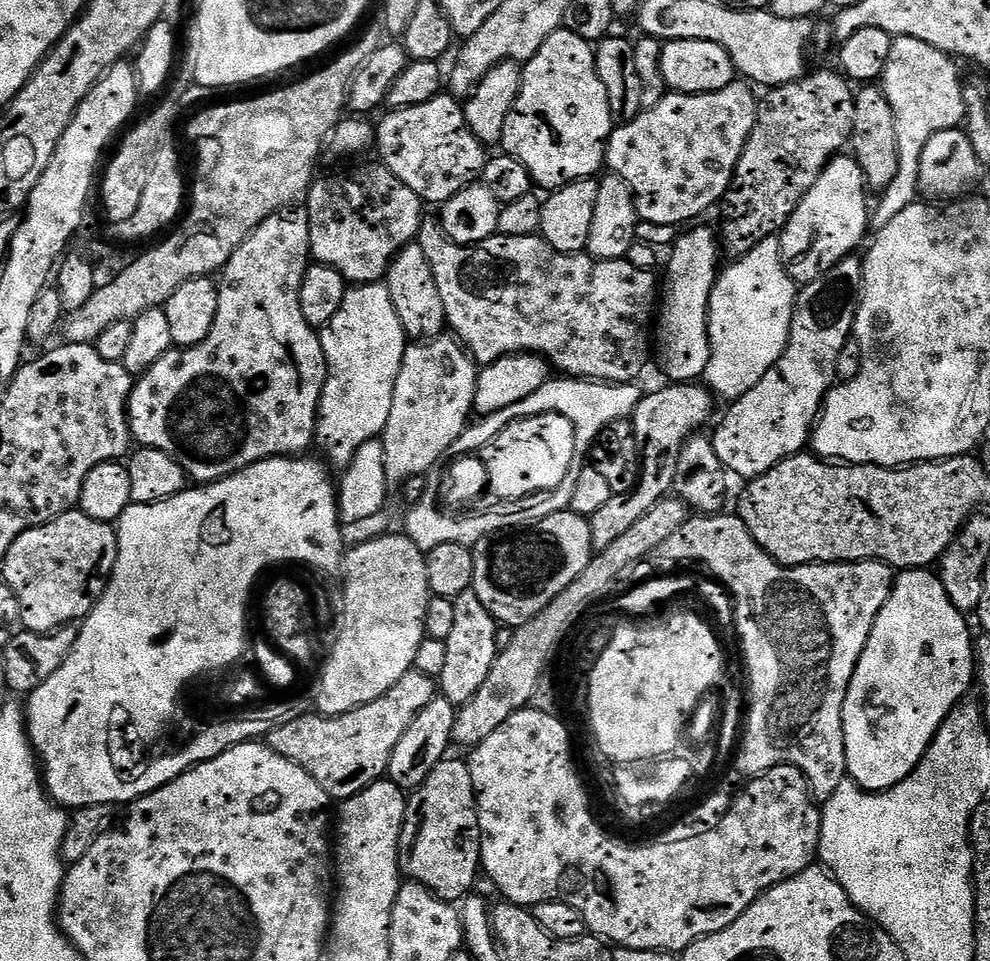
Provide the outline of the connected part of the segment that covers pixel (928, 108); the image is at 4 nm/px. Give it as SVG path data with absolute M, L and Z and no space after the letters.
M897 36L893 39L882 87L886 102L890 102L890 110L894 110L894 130L898 134L898 173L886 191L881 193L877 206L875 203L870 216L873 229L884 228L908 205L917 201L922 151L930 138L942 130L960 128L965 123L964 84L956 64L953 57L934 50L934 46L913 36Z

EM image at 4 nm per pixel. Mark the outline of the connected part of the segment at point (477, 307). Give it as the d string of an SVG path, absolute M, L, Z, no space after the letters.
M426 218L420 223L420 235L418 243L422 250L426 250L426 258L430 261L430 266L434 269L434 282L438 282L438 295L442 298L442 306L446 306L447 327L454 333L455 339L464 345L469 356L476 361L477 365L487 366L498 362L507 356L518 356L521 354L535 354L544 357L557 373L568 378L577 380L590 380L593 382L603 382L605 384L631 384L639 381L639 376L643 374L644 367L648 364L648 356L654 352L654 336L648 331L653 331L654 317L658 308L658 276L655 271L638 269L626 258L623 260L596 260L589 256L587 251L582 252L559 252L554 250L544 241L543 236L502 236L494 235L486 238L477 244L459 244L451 240L444 232L439 219Z

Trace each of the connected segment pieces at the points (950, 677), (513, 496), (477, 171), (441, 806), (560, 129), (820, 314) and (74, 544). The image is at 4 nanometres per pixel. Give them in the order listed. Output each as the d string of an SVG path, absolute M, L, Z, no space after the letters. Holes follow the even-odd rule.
M904 570L895 577L892 592L888 595L886 606L878 614L874 626L870 630L870 638L862 650L862 658L858 658L858 666L850 678L850 686L846 694L846 702L842 710L842 726L844 727L844 745L846 746L846 766L848 776L866 792L884 792L887 788L898 786L922 762L930 742L938 734L942 722L954 711L957 704L969 695L968 687L974 684L974 632L968 629L965 613L959 612L950 602L946 594L946 586L942 586L939 575L932 570Z
M553 412L516 420L507 427L482 454L490 473L491 485L498 496L505 502L534 502L543 498L560 480L560 452L564 452L568 462L572 462L577 456L573 435L570 421ZM520 498L524 500L518 500Z
M451 94L435 96L430 102L422 102L422 106L410 106L398 108L387 113L374 128L374 148L380 151L379 159L385 168L390 169L425 205L442 206L454 194L458 194L464 188L477 183L484 175L484 161L486 159L485 145L470 130L470 126L464 117L464 104Z
M445 758L422 787L407 797L400 862L409 881L426 886L439 900L460 902L475 889L476 875L482 872L480 827L474 778L463 759L452 759Z
M560 27L554 34L550 34L550 38L546 38L546 42L542 42L542 46L538 50L538 54L534 54L523 65L522 86L518 98L514 102L514 106L510 110L510 118L506 118L506 130L504 131L504 139L502 148L505 153L514 158L518 158L518 162L522 162L522 166L526 166L528 173L532 175L533 185L537 189L548 188L547 190L555 190L557 188L565 188L567 184L572 184L576 180L586 180L595 177L596 171L606 164L606 153L608 151L608 138L612 135L614 127L612 123L612 115L610 114L610 102L606 98L606 86L602 86L602 78L598 78L598 70L596 69L596 49L589 41L578 38L578 34L574 34L566 27Z
M853 254L799 289L796 309L792 312L788 347L753 389L727 405L724 421L717 426L716 433L711 433L714 450L718 450L718 458L722 458L733 477L761 476L775 464L781 464L809 447L810 437L824 407L824 397L837 383L838 354L842 354L842 346L846 346L856 326L863 274L861 257Z
M79 510L62 514L57 520L26 530L14 538L14 546L10 546L2 566L2 580L10 586L10 590L14 590L14 594L18 594L18 602L22 602L20 624L29 632L57 632L68 624L83 621L106 590L117 558L118 538L115 527L103 520L90 518Z

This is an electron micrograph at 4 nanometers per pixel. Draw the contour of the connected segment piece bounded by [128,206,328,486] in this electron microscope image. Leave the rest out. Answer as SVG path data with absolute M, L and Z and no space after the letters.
M293 206L266 218L266 222L259 224L248 235L246 242L242 242L242 246L238 246L238 250L234 250L228 264L218 276L220 301L218 302L218 314L214 318L214 326L210 330L210 334L205 340L189 348L173 347L172 351L166 353L150 370L144 372L143 376L133 383L132 397L128 400L128 424L132 427L132 436L137 445L170 454L184 468L184 473L188 475L189 481L203 486L213 484L216 480L232 476L235 472L242 471L243 468L249 468L251 464L257 464L275 456L299 457L301 454L307 453L304 451L311 444L317 443L316 419L320 416L320 399L328 377L328 367L317 329L311 328L306 322L300 301L302 278L308 269L311 255L310 222L308 221L307 207L304 206Z

